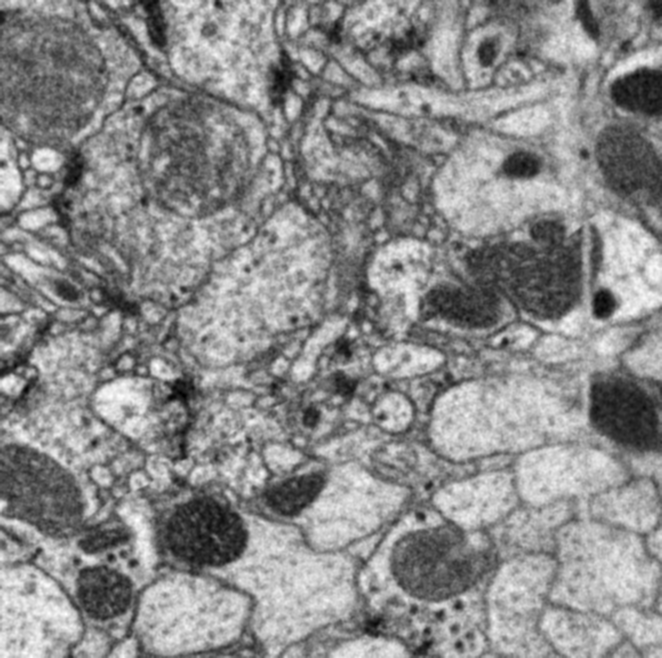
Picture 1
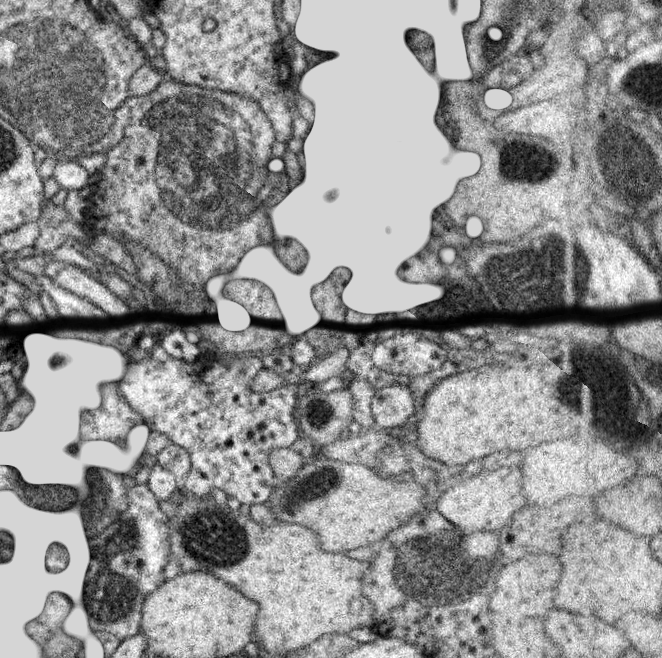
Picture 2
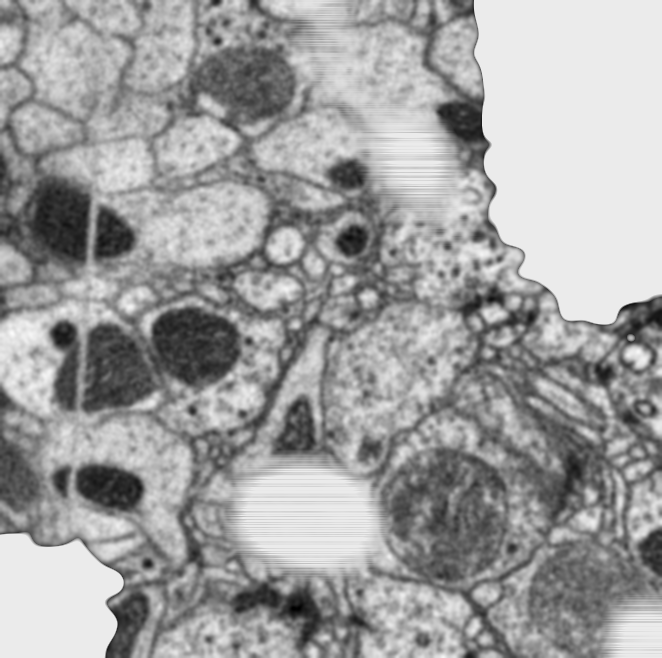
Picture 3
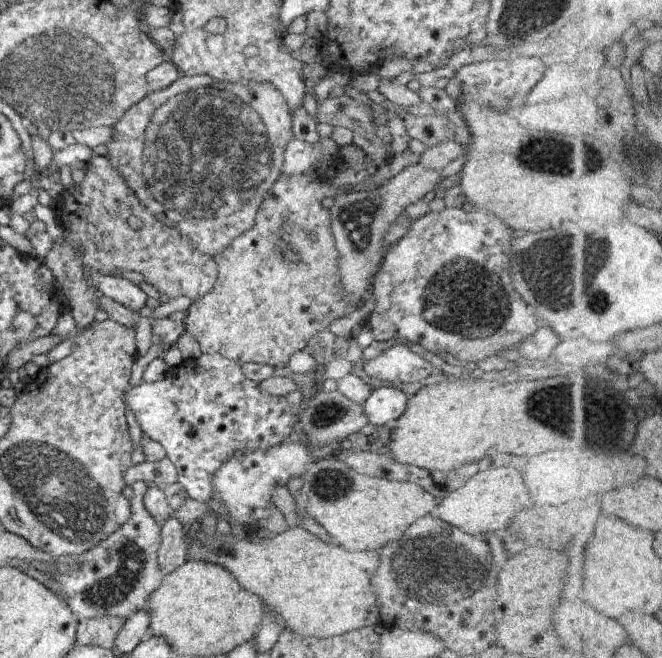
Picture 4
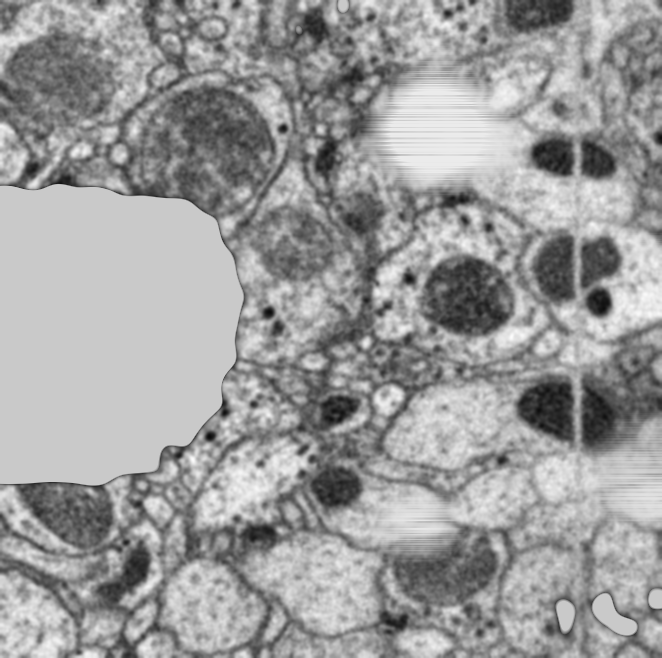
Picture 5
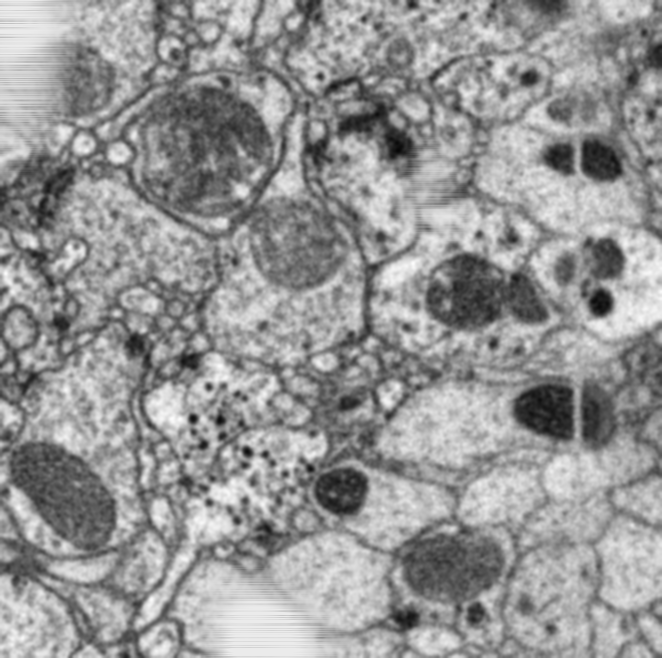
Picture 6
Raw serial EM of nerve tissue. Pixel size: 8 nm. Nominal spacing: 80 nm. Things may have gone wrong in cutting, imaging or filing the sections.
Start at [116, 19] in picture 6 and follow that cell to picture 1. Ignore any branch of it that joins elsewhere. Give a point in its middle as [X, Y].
[28, 51]

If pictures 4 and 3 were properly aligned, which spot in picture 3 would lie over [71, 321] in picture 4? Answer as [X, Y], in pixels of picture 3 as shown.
[590, 356]

